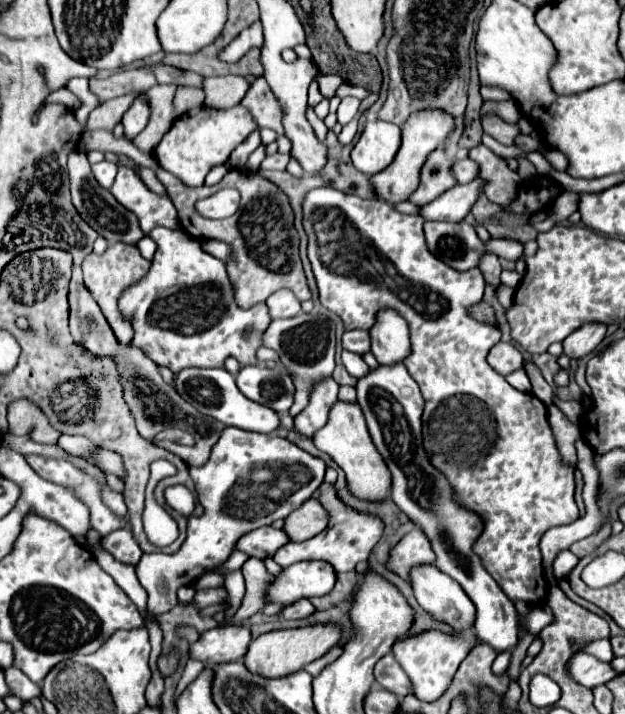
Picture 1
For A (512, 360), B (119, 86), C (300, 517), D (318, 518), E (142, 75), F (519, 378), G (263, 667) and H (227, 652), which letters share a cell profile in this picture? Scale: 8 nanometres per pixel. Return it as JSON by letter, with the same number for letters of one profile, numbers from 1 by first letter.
{"A":1,"B":2,"C":3,"D":3,"E":2,"F":4,"G":5,"H":6}

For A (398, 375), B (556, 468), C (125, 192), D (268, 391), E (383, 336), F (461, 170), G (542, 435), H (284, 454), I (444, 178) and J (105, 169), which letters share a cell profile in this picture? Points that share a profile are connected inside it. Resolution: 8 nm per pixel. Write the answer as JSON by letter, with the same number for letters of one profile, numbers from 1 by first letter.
{"A":1,"B":2,"C":3,"D":4,"E":5,"F":6,"G":2,"H":7,"I":8,"J":9}

